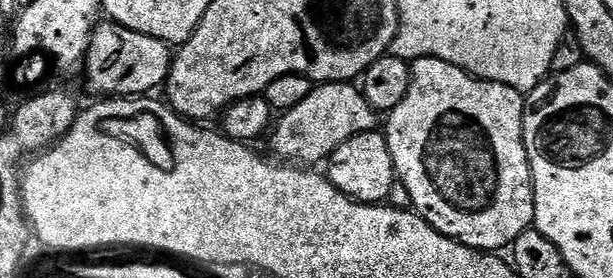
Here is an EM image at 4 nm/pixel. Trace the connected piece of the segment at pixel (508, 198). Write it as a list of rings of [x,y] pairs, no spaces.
[[[419,56],[417,60],[410,64],[410,85],[404,94],[404,98],[394,107],[394,111],[389,113],[390,120],[384,124],[384,135],[388,142],[388,150],[392,154],[392,162],[397,179],[406,187],[406,192],[410,195],[413,211],[428,221],[434,229],[456,242],[460,242],[469,248],[479,248],[481,252],[497,253],[498,248],[509,249],[520,234],[524,234],[527,228],[534,223],[534,187],[530,177],[530,167],[528,166],[528,154],[522,141],[522,113],[524,111],[523,93],[517,92],[514,88],[509,88],[503,84],[497,84],[491,80],[479,80],[478,77],[465,72],[463,68],[452,66],[435,56]]]

